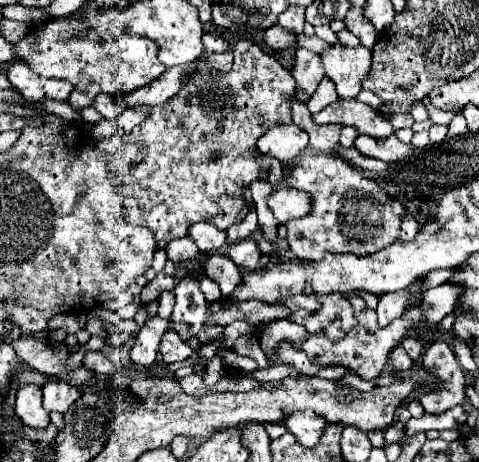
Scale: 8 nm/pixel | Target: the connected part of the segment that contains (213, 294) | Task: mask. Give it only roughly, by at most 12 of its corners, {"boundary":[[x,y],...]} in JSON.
{"boundary":[[202,277],[202,293],[208,303],[221,299],[218,284]]}

